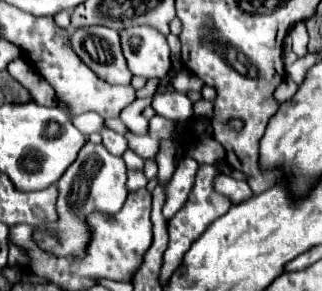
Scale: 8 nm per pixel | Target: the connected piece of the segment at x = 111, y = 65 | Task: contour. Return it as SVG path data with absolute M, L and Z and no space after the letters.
M91 26L87 30L71 30L71 42L77 56L105 82L113 86L131 84L133 74L121 50L121 38L115 30Z

